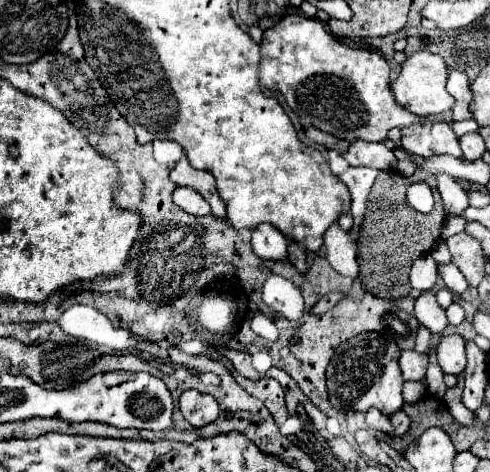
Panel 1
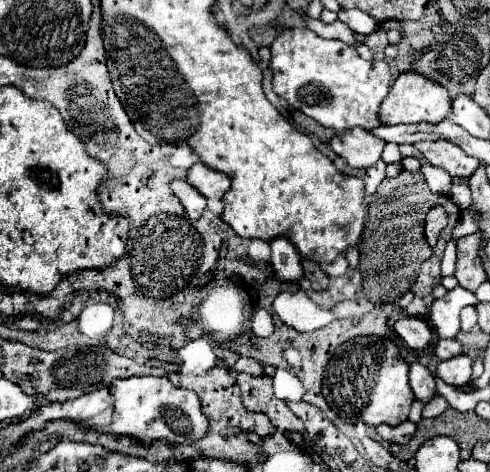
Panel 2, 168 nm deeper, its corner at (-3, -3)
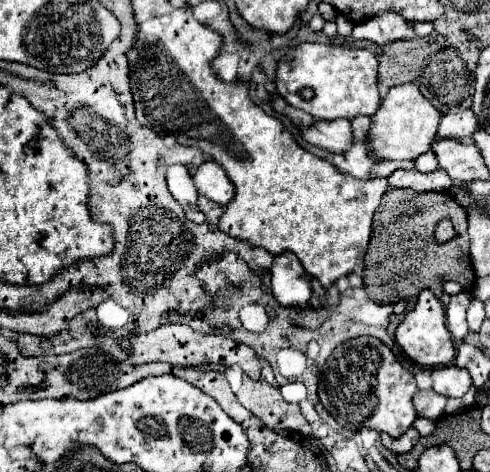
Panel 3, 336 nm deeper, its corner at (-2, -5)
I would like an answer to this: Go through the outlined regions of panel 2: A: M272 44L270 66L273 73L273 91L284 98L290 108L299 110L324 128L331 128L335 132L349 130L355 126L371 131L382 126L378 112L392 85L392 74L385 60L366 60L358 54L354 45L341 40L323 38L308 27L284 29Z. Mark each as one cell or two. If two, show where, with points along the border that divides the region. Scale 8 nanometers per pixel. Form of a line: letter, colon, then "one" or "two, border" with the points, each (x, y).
A: one

